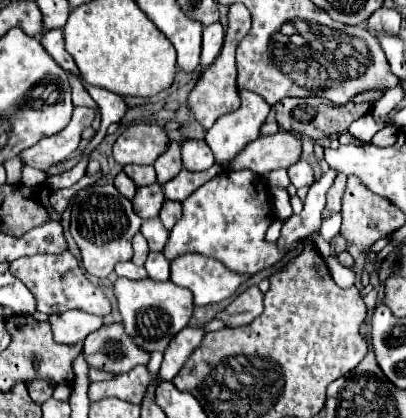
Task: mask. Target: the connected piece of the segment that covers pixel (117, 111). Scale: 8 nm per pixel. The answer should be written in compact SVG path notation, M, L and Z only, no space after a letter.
M83 83L85 89L89 89L91 97L99 103L99 111L101 111L101 129L97 131L97 135L93 137L93 141L85 147L85 151L91 151L103 137L105 137L105 131L111 123L117 123L123 119L123 115L127 113L127 103L123 97L119 95L113 95L111 91L105 91L105 89L97 89L97 87L91 87L87 83Z

